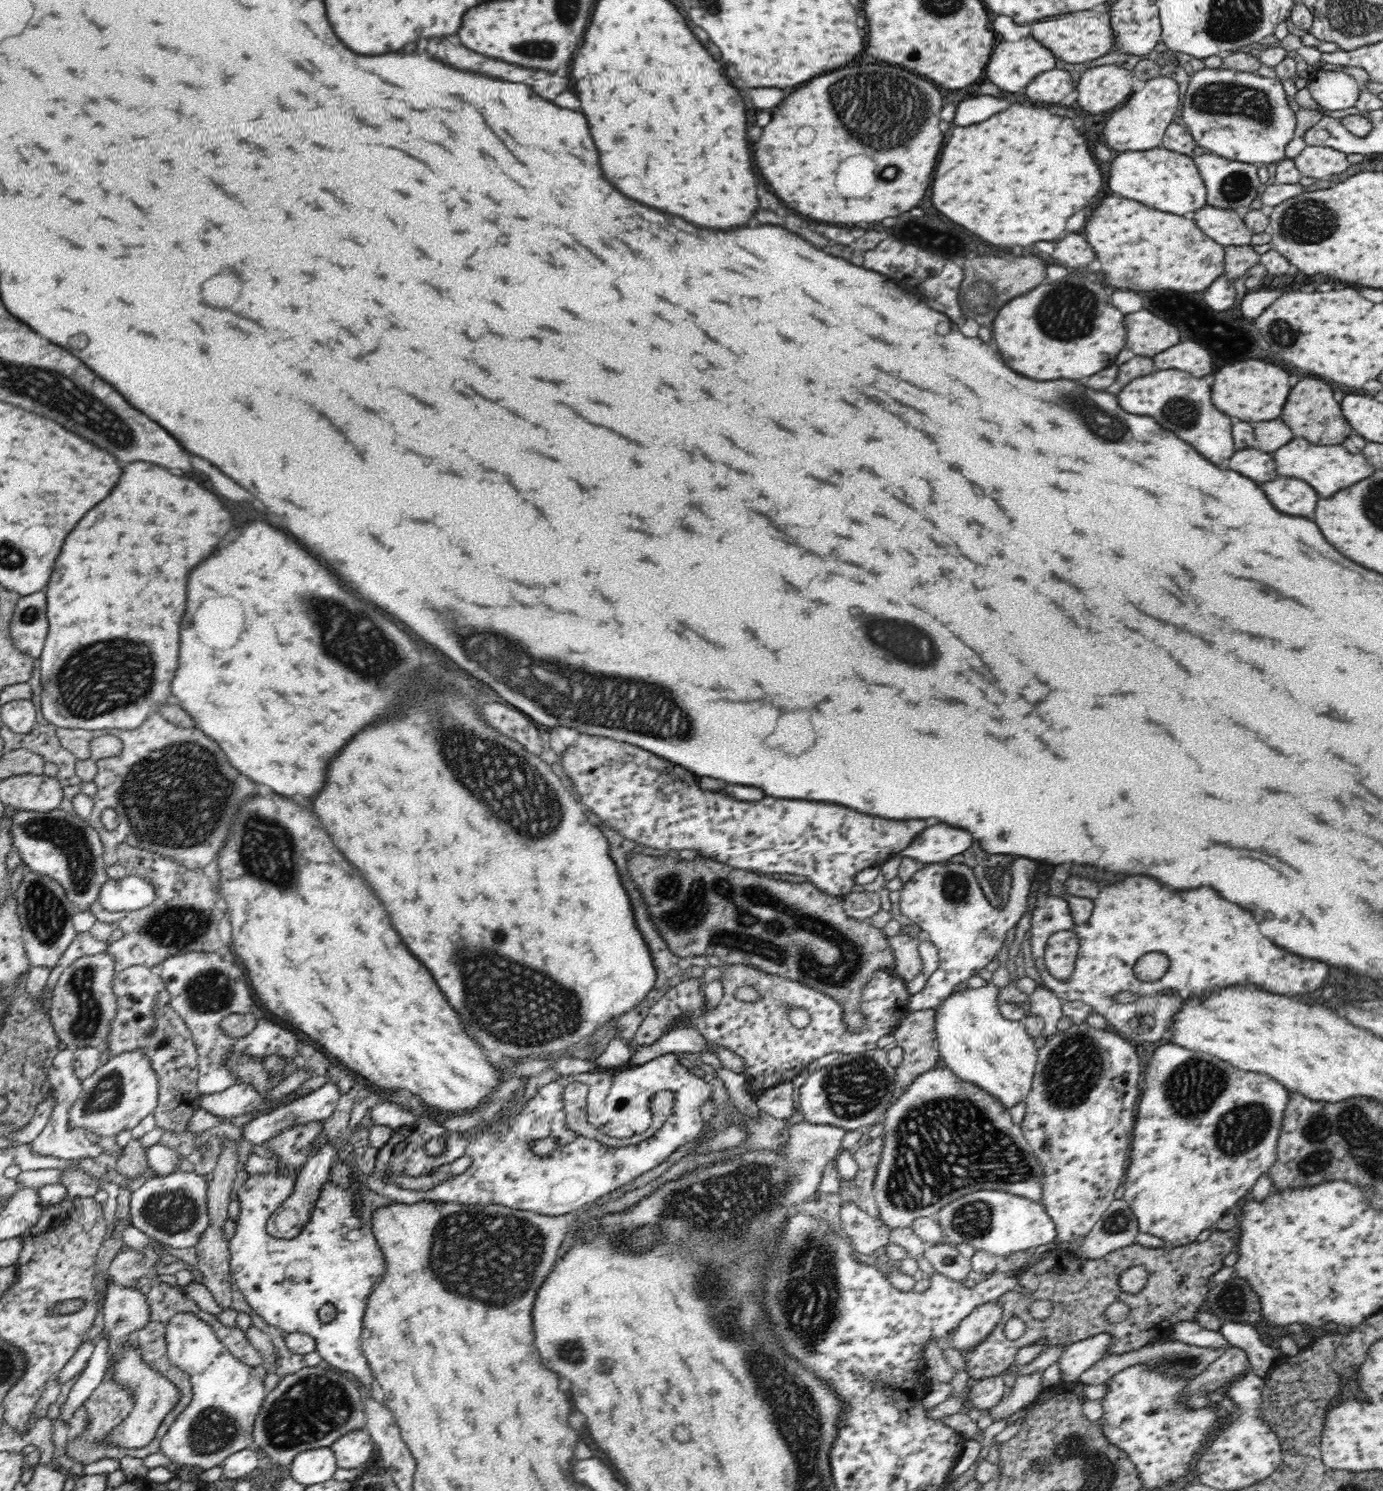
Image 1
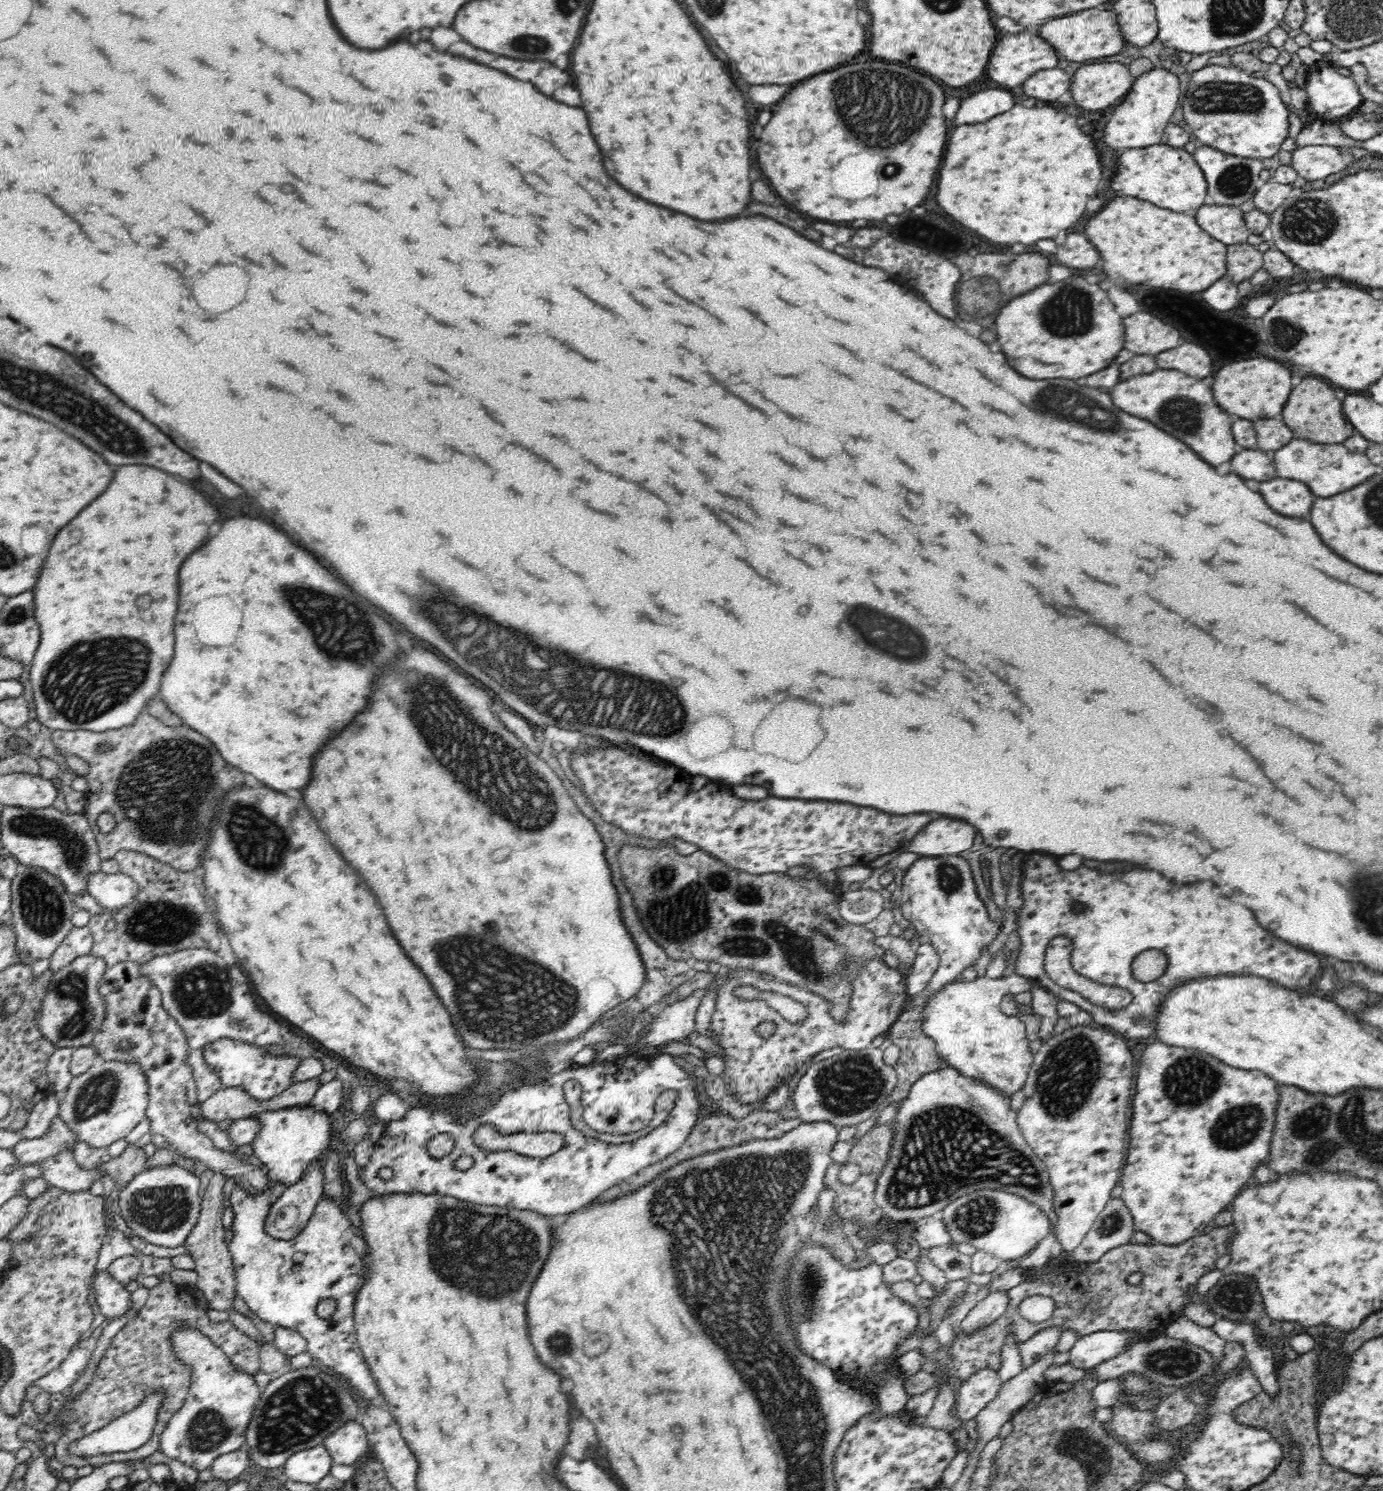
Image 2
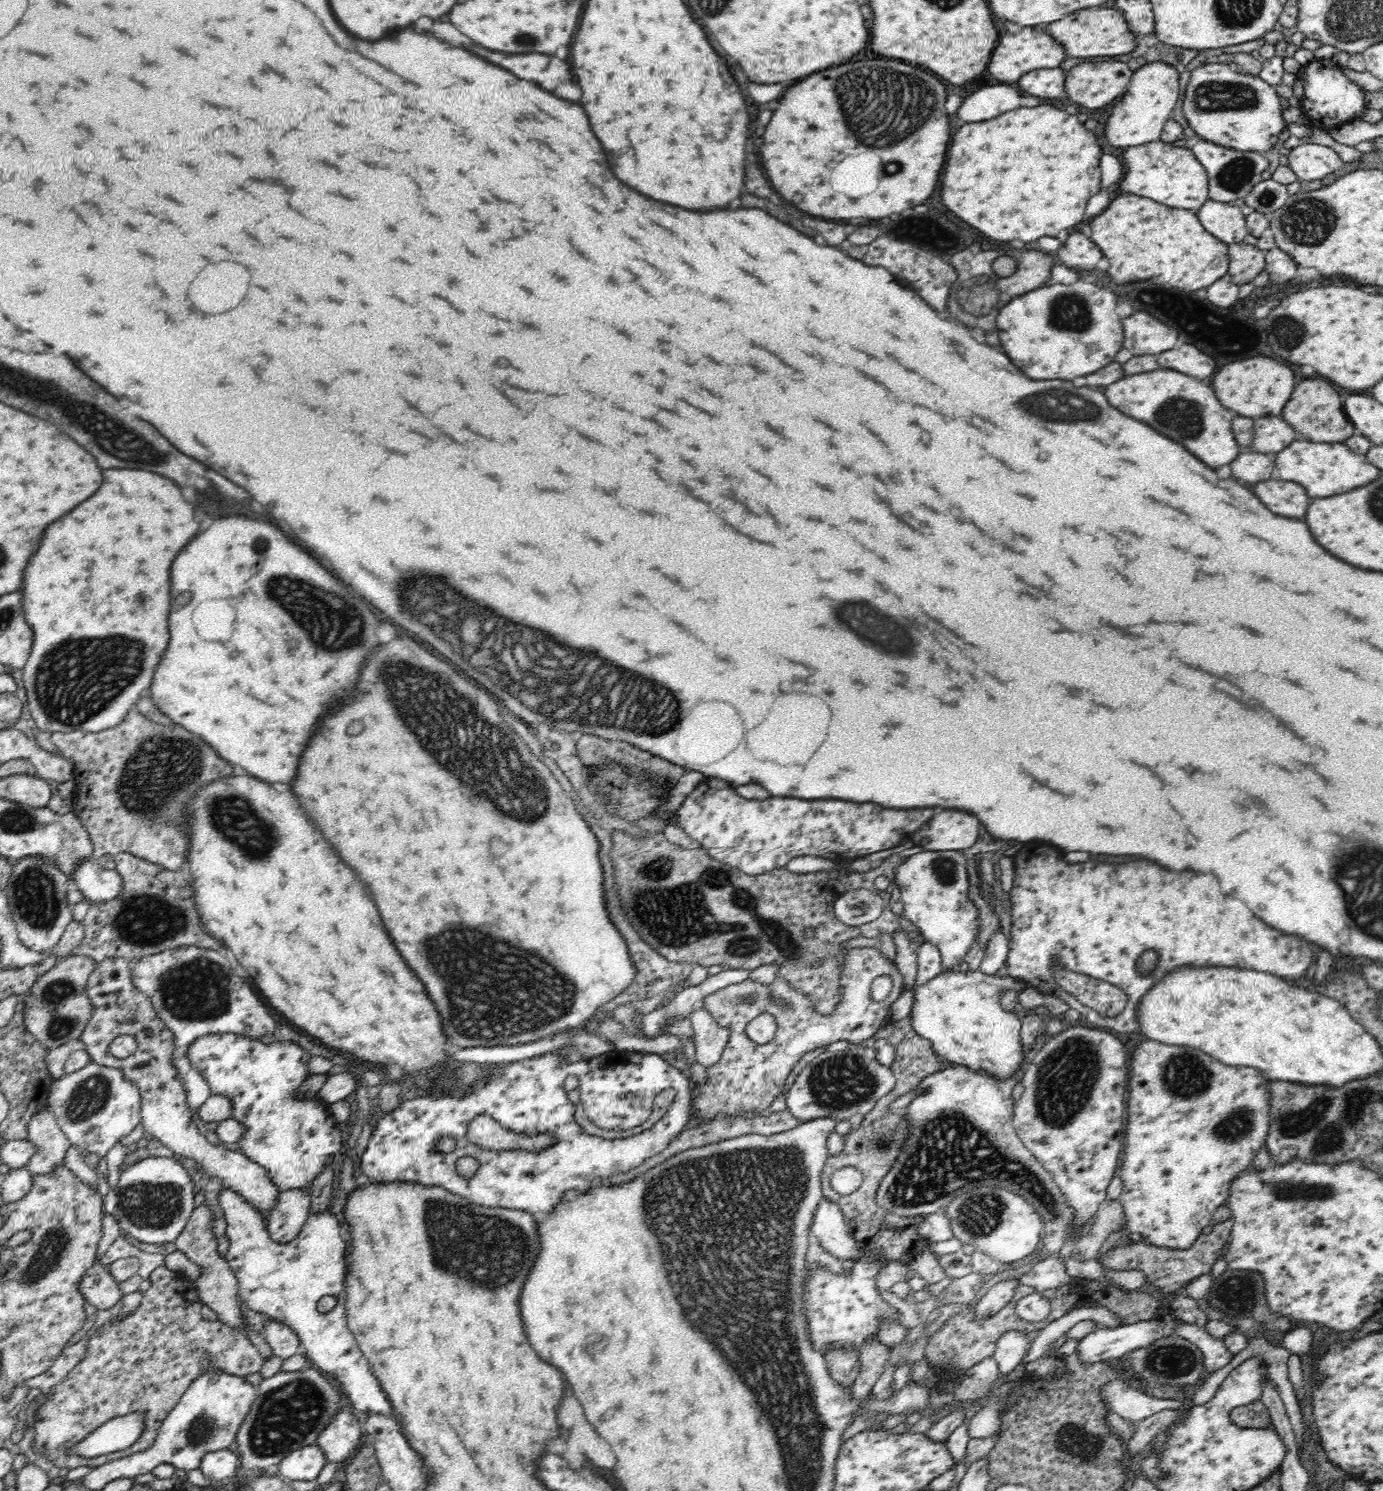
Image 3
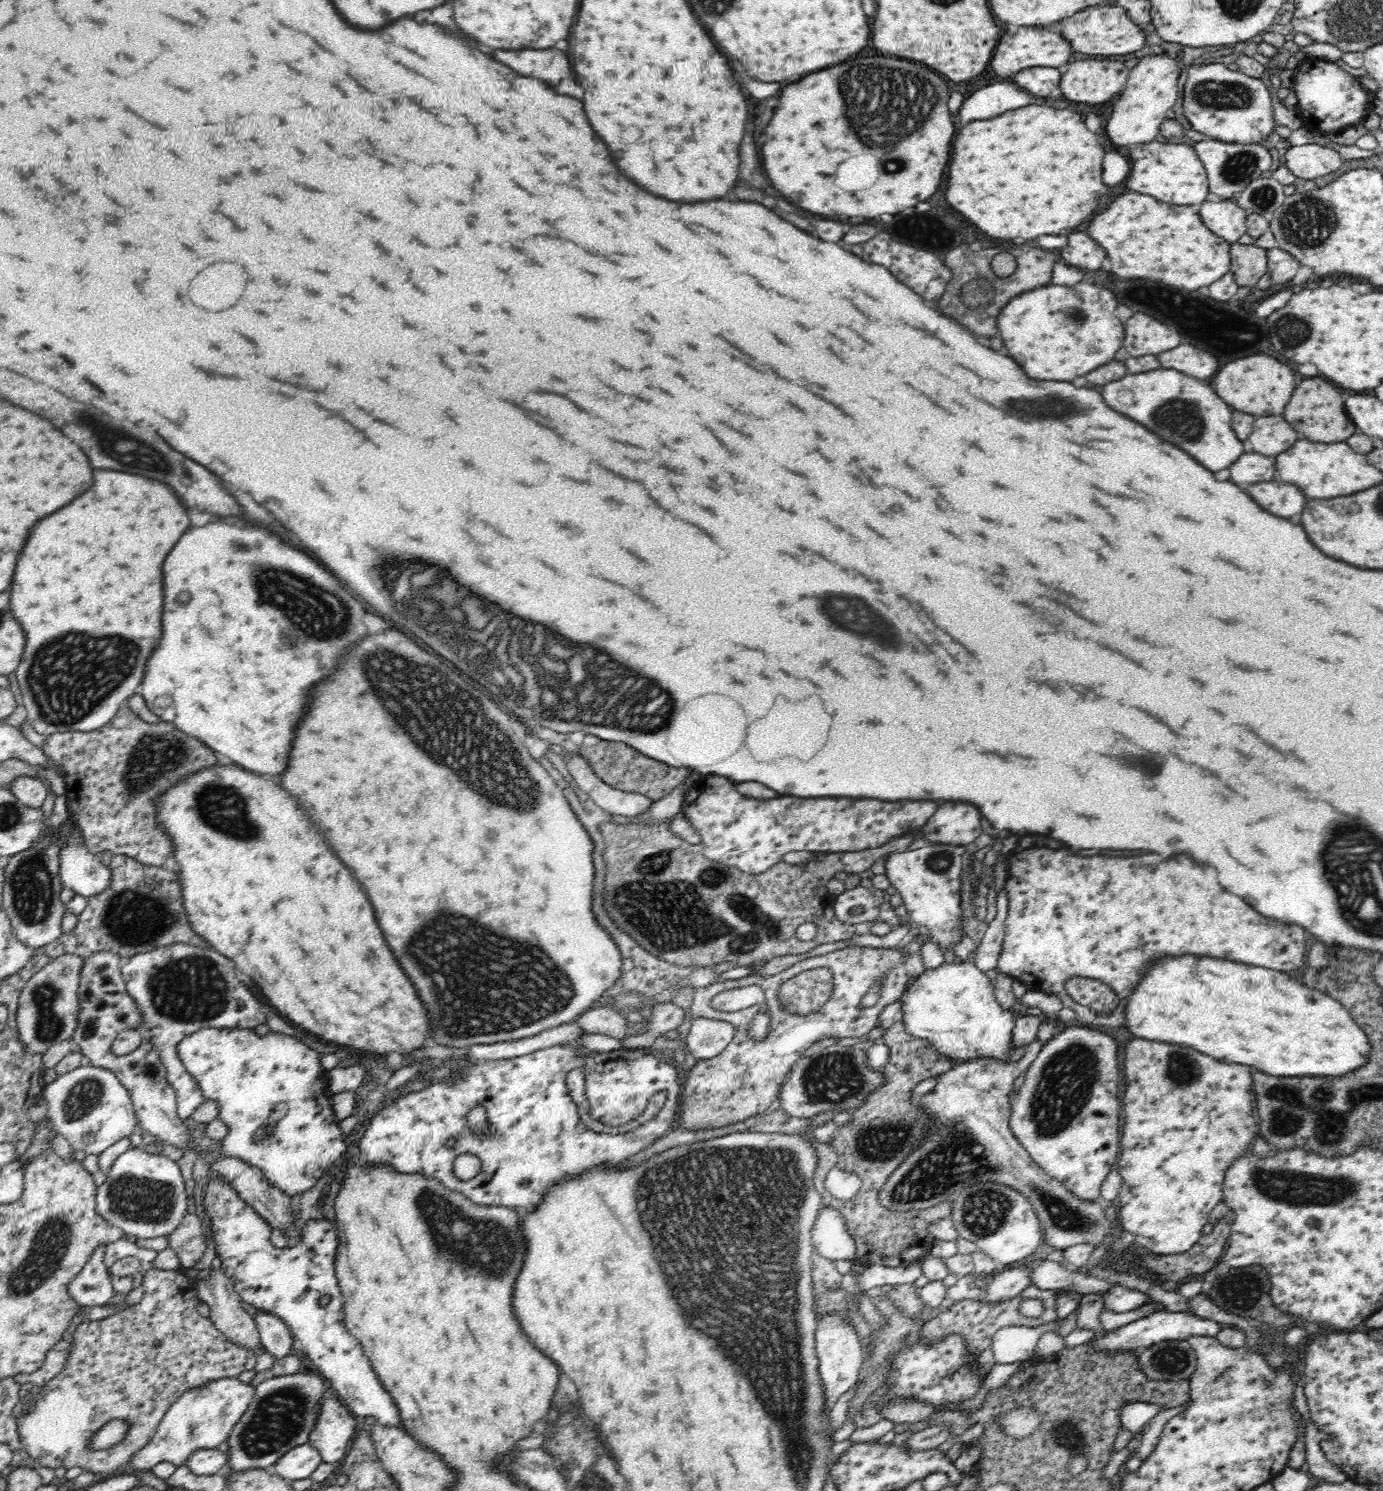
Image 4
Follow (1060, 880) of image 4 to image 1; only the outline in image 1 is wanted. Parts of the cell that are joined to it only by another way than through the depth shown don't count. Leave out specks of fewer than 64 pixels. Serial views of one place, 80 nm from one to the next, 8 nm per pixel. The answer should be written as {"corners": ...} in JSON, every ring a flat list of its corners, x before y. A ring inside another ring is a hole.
{"corners":[[1035,872,1034,874,1036,874,1036,876,1032,878,1032,883,1037,881,1038,888,1034,895,1036,902,1034,902,1034,906,1032,908,1032,921,1028,931,1030,932,1031,959,1033,960,1034,967,1038,971,1041,978,1040,986,1050,989,1056,996,1058,996,1058,998,1061,998,1062,1001,1080,1001,1081,1003,1092,1007,1092,1010,1103,1016,1106,1024,1114,1026,1114,1030,1116,1030,1121,1037,1129,1038,1131,1042,1134,1042,1134,1040,1138,1040,1138,1042,1165,1042,1168,1039,1168,1028,1172,1026,1172,1021,1170,1021,1172,1020,1172,1014,1176,1014,1176,1010,1180,1008,1182,1000,1184,1000,1186,996,1194,994,1194,992,1204,992,1204,990,1206,990,1206,992,1210,992,1210,990,1216,990,1216,988,1220,988,1220,986,1228,986,1228,984,1252,982,1252,984,1266,986,1266,990,1270,990,1270,992,1275,992,1276,994,1299,996,1300,994,1314,992,1316,988,1320,988,1320,986,1325,985,1324,982,1326,982,1326,977,1328,977,1328,972,1330,972,1330,969,1328,969,1329,965,1325,962,1304,958,1303,956,1298,956,1292,952,1286,952,1284,948,1280,948,1280,946,1276,946,1276,944,1272,944,1266,936,1262,936,1262,932,1260,932,1260,928,1258,928,1258,922,1254,920,1254,916,1252,916,1248,910,1242,910,1242,908,1240,908,1240,906,1236,906,1234,902,1228,902,1228,900,1218,900,1218,894,1216,894,1212,888,1208,888,1208,890,1206,890,1206,888,1202,888,1200,892,1192,892,1192,894,1188,894,1188,898,1170,898,1170,896,1172,896,1172,894,1170,894,1170,888,1168,888,1168,886,1164,886,1162,882,1154,880,1152,876,1128,876,1126,880,1120,880,1120,882,1116,882,1116,884,1102,884,1102,882,1094,882,1094,880,1090,880,1090,878,1070,876,1070,878,1064,882,1064,886,1068,886,1068,888,1066,888,1066,894,1070,894,1070,896,1078,896,1078,898,1090,898,1090,900,1096,904,1096,906,1094,906,1094,912,1092,912,1090,918,1082,924,1076,924,1070,910,1068,910,1068,902,1065,901,1060,895,1051,895,1049,893,1050,886,1048,886,1048,880,1040,880,1040,878,1037,878,1038,872],[1058,931,1074,932,1074,934,1076,934,1076,938,1078,939,1078,952,1076,952,1074,972,1069,981,1064,982,1056,980,1044,964,1044,954,1047,942,1050,936],[1146,952,1161,952,1169,958,1170,966,1168,967,1166,974,1162,976,1160,980,1154,982,1142,982,1134,974,1132,968,1134,968,1136,960,1138,960,1142,954,1146,954],[1124,990,1128,990,1128,992,1138,995,1138,999,1132,1003,1123,1005,1114,1003,1112,1001,1112,996,1114,996,1114,994,1118,994,1118,992,1124,992]]}

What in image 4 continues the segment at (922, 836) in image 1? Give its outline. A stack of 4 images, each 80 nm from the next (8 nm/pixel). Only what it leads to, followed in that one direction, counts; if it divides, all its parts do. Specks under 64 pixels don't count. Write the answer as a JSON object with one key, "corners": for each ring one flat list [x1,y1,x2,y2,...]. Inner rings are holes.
{"corners":[[948,801,922,827,931,842,967,846,982,834,980,820,976,806]]}

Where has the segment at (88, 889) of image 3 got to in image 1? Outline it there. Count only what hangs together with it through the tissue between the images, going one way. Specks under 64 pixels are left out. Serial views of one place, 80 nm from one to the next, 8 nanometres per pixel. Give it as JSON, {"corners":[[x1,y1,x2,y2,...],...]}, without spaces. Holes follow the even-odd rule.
{"corners":[[134,875,108,878,98,890,100,904,114,912,139,910,142,906,148,906,154,898,154,887]]}

